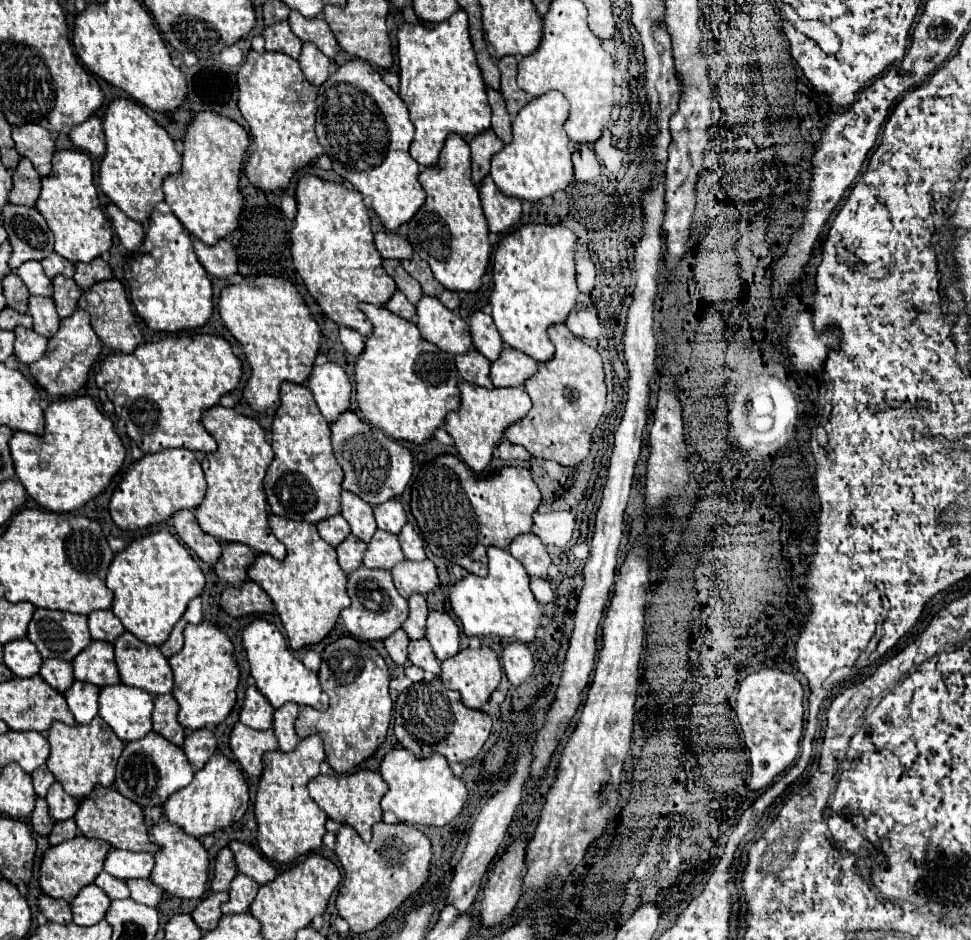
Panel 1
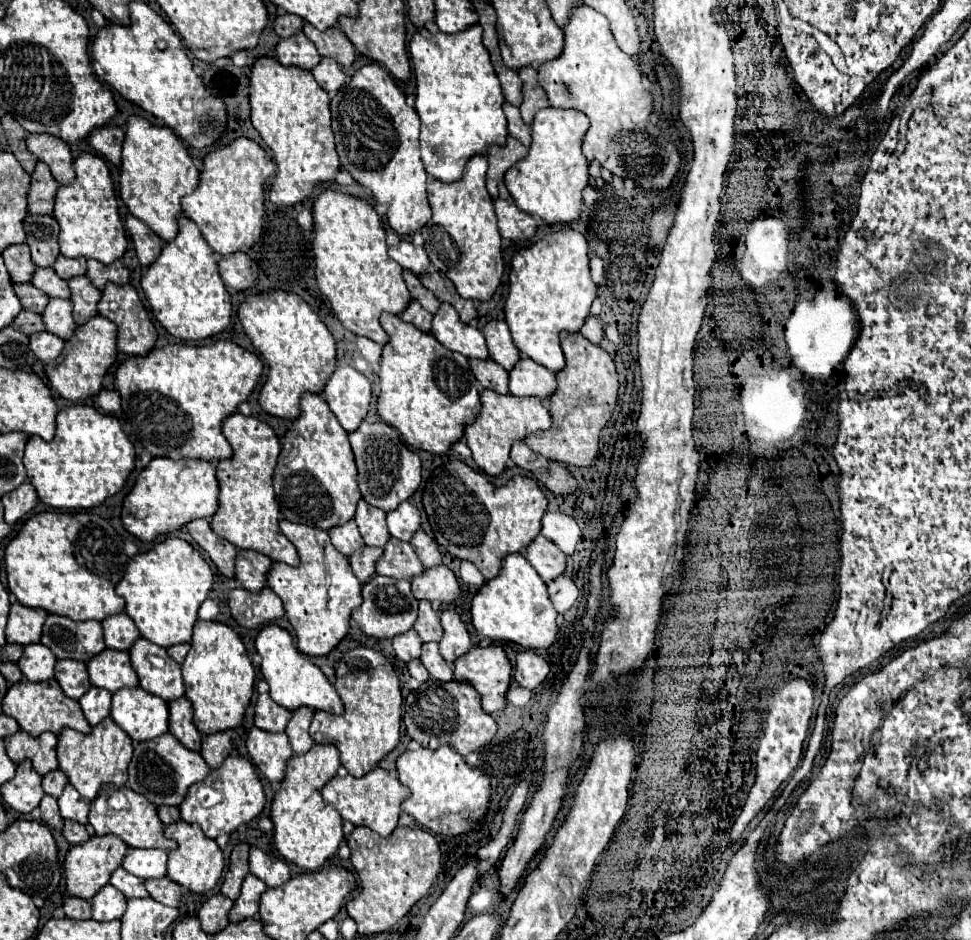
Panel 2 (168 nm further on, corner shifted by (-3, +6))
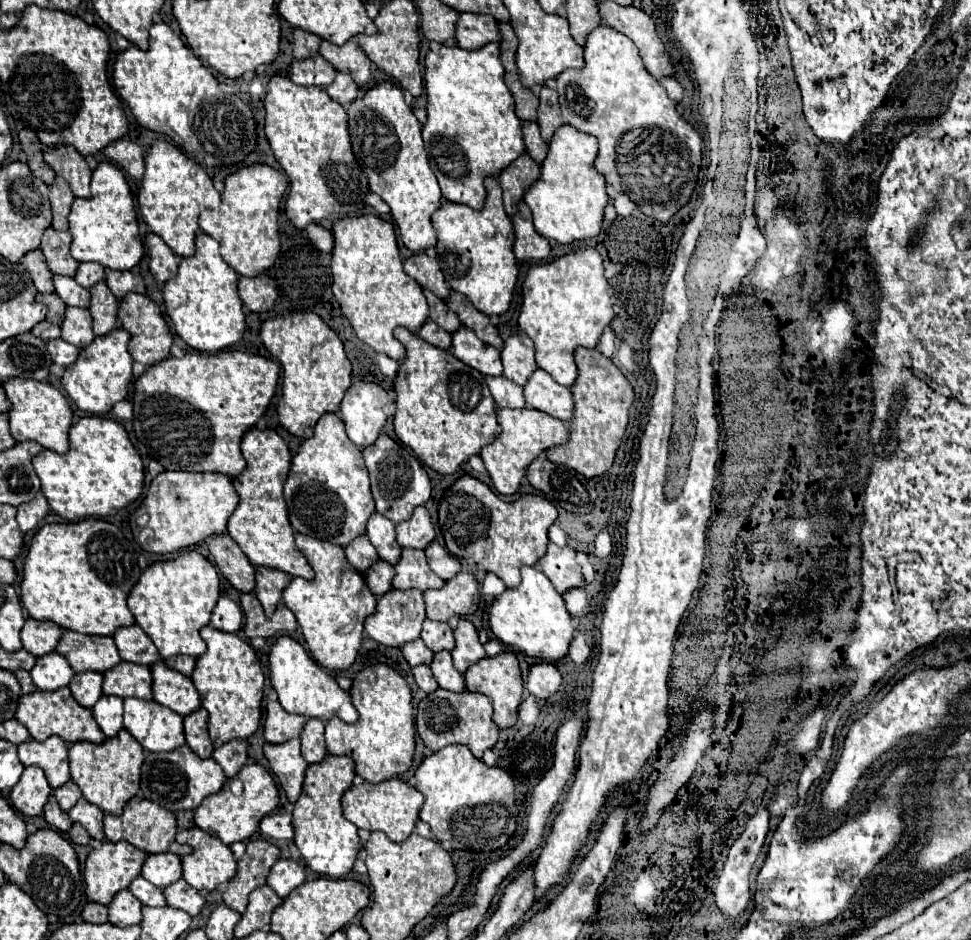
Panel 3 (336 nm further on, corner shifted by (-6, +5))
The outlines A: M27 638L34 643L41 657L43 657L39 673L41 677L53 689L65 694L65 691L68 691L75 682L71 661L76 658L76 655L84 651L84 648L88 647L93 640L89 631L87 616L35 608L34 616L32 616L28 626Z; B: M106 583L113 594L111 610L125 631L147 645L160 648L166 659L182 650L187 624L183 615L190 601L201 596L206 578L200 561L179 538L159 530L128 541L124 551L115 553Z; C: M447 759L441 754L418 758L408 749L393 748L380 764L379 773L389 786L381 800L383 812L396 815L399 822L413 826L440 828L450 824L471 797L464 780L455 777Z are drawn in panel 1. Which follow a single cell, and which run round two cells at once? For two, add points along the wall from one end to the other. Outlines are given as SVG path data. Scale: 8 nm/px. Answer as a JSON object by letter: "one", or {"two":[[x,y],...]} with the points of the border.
{"A":{"two":[[43,660],[46,658],[62,658],[70,662]]},"B":{"two":[[182,618],[172,627],[168,638],[158,647]]},"C":"one"}

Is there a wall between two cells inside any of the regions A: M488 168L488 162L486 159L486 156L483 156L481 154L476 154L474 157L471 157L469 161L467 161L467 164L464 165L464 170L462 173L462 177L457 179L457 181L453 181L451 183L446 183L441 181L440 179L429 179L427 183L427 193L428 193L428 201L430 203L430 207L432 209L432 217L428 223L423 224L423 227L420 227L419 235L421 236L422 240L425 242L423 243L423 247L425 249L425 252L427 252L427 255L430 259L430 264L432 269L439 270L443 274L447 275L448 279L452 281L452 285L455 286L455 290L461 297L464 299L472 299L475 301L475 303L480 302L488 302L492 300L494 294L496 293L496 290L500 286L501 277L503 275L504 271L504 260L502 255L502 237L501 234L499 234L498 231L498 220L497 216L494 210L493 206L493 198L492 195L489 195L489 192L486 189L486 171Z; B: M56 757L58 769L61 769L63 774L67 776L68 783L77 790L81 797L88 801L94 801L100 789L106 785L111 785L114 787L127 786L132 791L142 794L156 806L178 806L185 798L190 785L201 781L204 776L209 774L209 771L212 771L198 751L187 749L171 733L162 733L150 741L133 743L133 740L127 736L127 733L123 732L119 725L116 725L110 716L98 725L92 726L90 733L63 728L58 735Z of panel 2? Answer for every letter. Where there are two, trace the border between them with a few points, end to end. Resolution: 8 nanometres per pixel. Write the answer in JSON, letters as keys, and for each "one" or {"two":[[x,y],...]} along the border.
{"A":"one","B":{"two":[[134,743],[131,758],[127,765],[125,785]]}}

